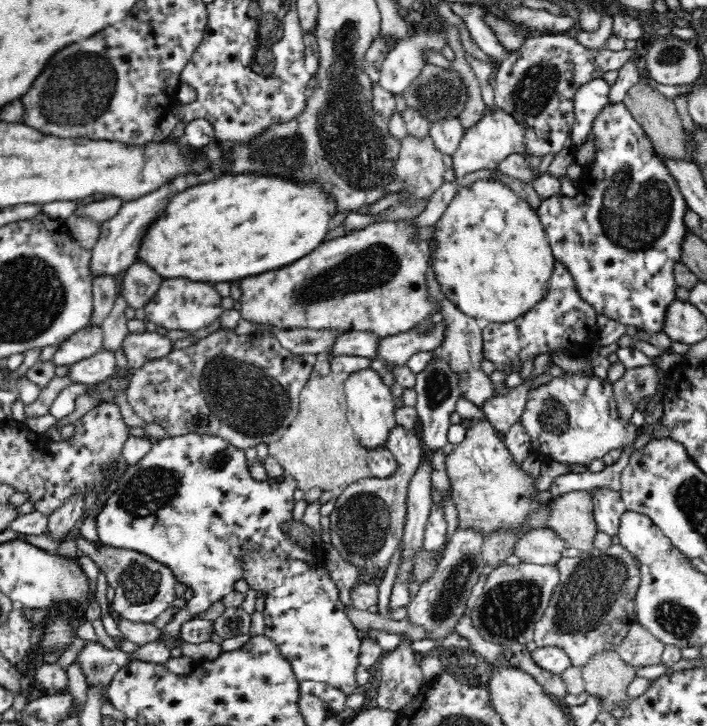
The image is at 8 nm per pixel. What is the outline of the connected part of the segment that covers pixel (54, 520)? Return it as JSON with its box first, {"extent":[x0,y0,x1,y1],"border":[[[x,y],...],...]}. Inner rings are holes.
{"extent":[47,494,85,543],"border":[[[74,494],[63,506],[60,506],[49,518],[47,531],[52,539],[62,543],[76,523],[81,519],[84,511],[85,498],[83,494]]]}

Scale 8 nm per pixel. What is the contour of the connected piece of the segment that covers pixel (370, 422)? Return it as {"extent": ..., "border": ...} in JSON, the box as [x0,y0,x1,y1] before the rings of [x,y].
{"extent":[343,367,397,452],"border":[[[371,367],[358,369],[347,375],[343,389],[347,402],[347,417],[352,425],[352,433],[360,441],[360,445],[366,449],[366,452],[378,447],[386,447],[389,430],[397,424],[394,416],[396,404],[380,373]]]}

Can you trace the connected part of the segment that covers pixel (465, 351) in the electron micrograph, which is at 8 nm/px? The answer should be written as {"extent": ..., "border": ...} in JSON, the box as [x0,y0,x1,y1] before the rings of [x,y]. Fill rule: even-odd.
{"extent":[436,297,496,406],"border":[[[442,297],[440,304],[440,314],[444,323],[446,323],[446,336],[444,342],[436,350],[440,357],[444,357],[454,372],[459,375],[459,385],[463,391],[462,396],[475,404],[476,406],[484,406],[486,398],[496,397],[496,375],[488,375],[480,366],[486,360],[484,357],[484,347],[482,340],[482,329],[478,327],[476,319],[464,314],[456,308],[454,303]]]}

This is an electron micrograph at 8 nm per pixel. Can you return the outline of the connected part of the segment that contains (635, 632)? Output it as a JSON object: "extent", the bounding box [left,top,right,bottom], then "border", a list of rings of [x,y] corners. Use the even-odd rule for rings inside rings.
{"extent":[616,622,665,667],"border":[[[636,622],[630,625],[627,637],[616,652],[624,662],[633,667],[642,667],[660,663],[664,650],[665,645]]]}

